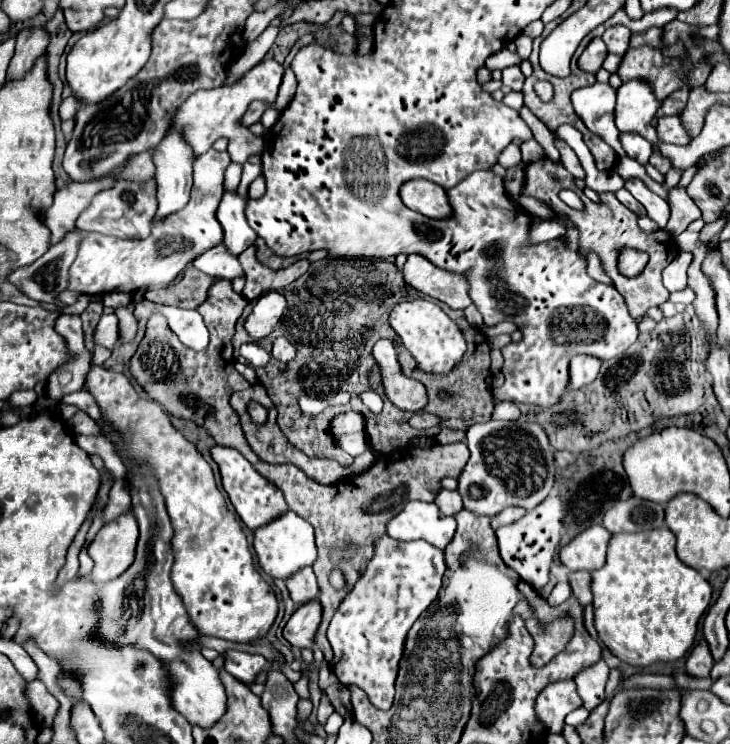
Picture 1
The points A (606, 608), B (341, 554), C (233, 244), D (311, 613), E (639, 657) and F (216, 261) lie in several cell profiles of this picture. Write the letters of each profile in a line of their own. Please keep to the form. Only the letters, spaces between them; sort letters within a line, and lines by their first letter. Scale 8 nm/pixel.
A E
B
C
D
F

